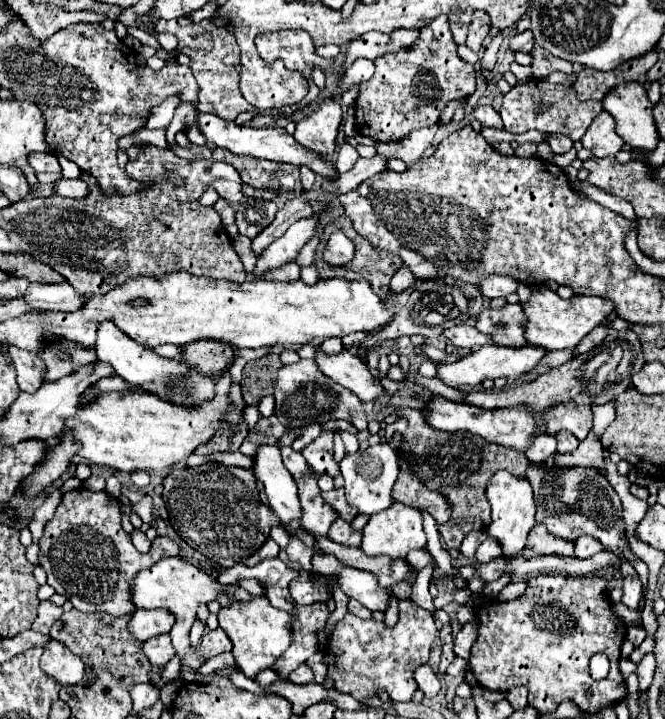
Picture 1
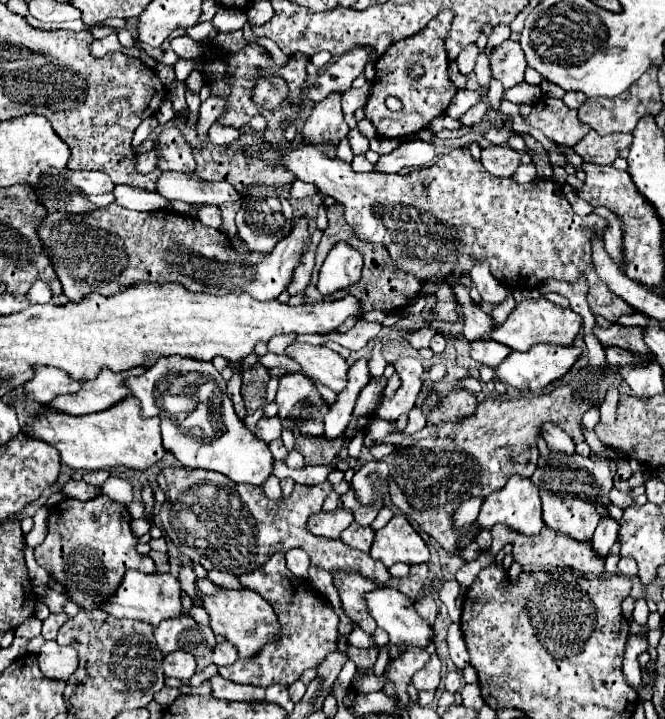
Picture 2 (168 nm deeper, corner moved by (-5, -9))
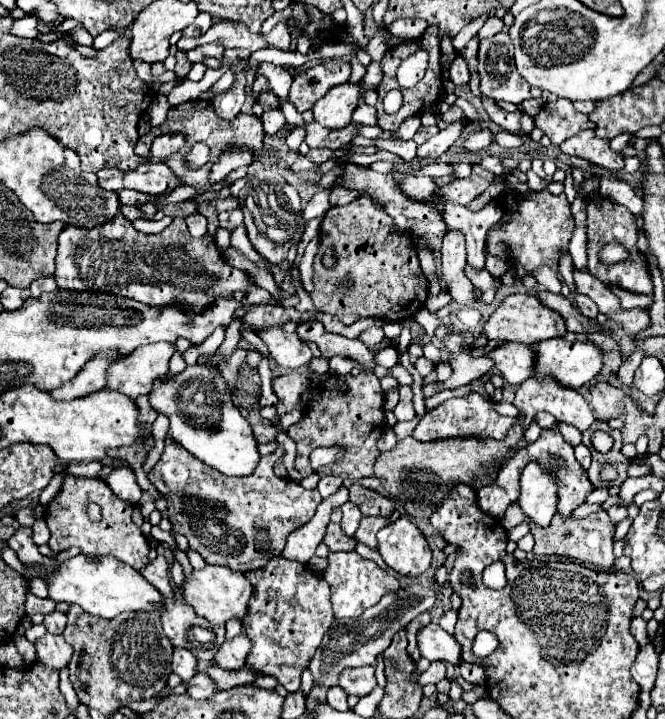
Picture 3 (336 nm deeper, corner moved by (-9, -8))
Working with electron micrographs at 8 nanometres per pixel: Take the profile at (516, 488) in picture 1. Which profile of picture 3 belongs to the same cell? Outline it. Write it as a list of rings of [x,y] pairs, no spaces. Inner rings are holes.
[[[528,463],[520,475],[522,493],[518,497],[520,509],[540,527],[550,525],[550,519],[556,513],[556,491],[554,479],[538,467],[538,463]]]

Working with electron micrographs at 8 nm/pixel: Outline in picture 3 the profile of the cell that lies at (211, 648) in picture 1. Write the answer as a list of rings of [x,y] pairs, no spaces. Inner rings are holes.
[[[242,633],[242,635],[234,637],[232,641],[224,641],[220,651],[216,653],[214,665],[222,667],[226,671],[238,671],[244,667],[248,651],[250,651],[250,639]]]

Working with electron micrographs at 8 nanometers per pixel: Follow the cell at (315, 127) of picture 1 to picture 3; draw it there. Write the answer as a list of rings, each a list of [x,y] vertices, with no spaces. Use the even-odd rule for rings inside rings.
[[[344,83],[332,87],[314,103],[314,121],[326,129],[344,129],[352,123],[352,113],[358,107],[358,85]]]

